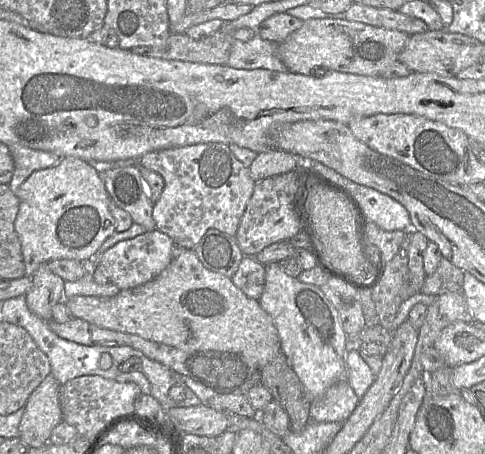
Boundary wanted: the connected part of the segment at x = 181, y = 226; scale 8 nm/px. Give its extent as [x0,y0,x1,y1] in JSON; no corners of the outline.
[138,143,255,249]

